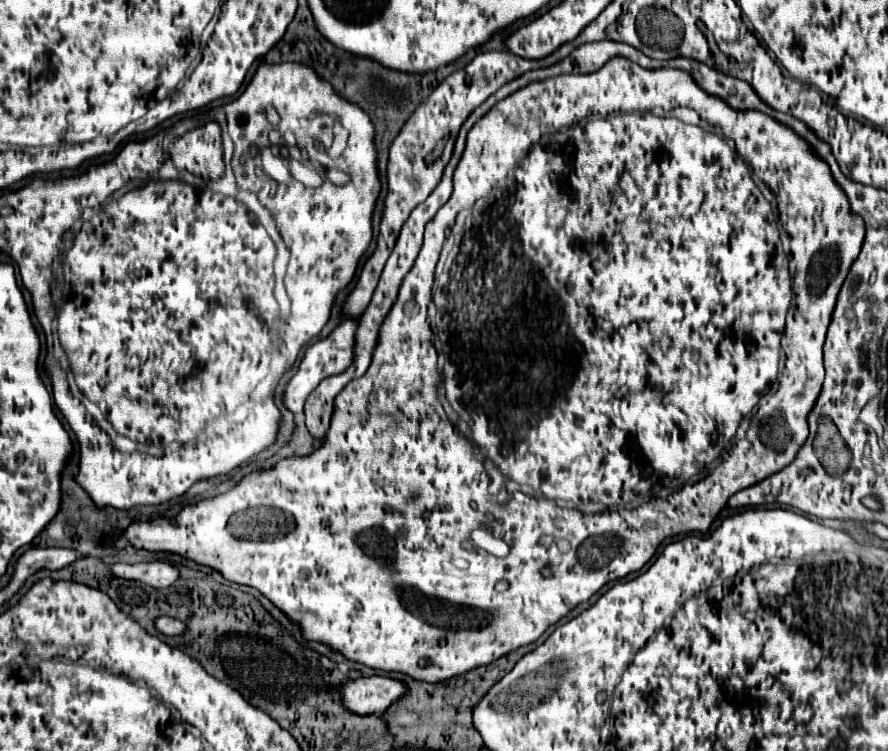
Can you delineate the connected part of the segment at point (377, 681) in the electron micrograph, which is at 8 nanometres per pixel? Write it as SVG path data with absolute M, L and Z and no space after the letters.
M372 675L346 681L342 701L350 711L358 715L370 715L384 713L392 703L396 703L406 693L408 693L406 683L382 675Z

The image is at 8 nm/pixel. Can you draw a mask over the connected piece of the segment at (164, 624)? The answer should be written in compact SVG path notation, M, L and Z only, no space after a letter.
M160 617L156 621L156 627L164 635L180 635L180 633L186 631L186 625L182 621L178 621L178 619L172 619L172 617Z

